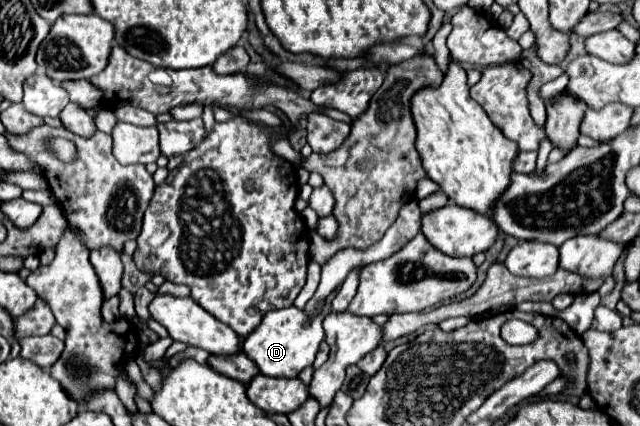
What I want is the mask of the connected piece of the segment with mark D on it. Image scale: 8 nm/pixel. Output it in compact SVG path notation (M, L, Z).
M332 292L325 300L323 311L317 317L305 315L305 311L297 307L287 307L281 311L269 311L265 313L265 319L243 341L243 351L249 359L253 359L263 375L269 377L297 377L305 367L311 367L315 361L315 353L319 349L319 343L325 339L323 331L323 319L330 313L331 302L337 292Z

